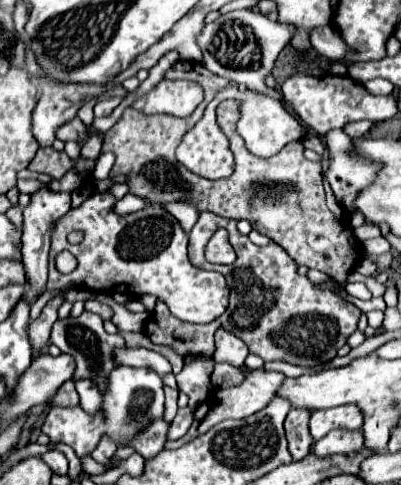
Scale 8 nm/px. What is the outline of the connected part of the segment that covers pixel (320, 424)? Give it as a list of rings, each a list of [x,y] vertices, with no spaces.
[[[339,405],[311,413],[309,431],[315,441],[325,437],[333,429],[359,429],[363,425],[363,413],[355,405]]]

